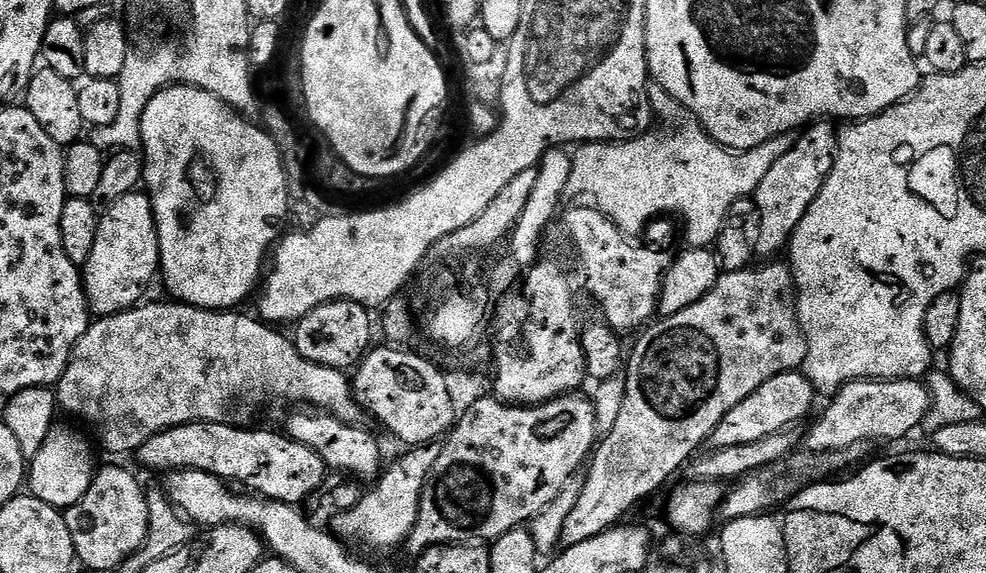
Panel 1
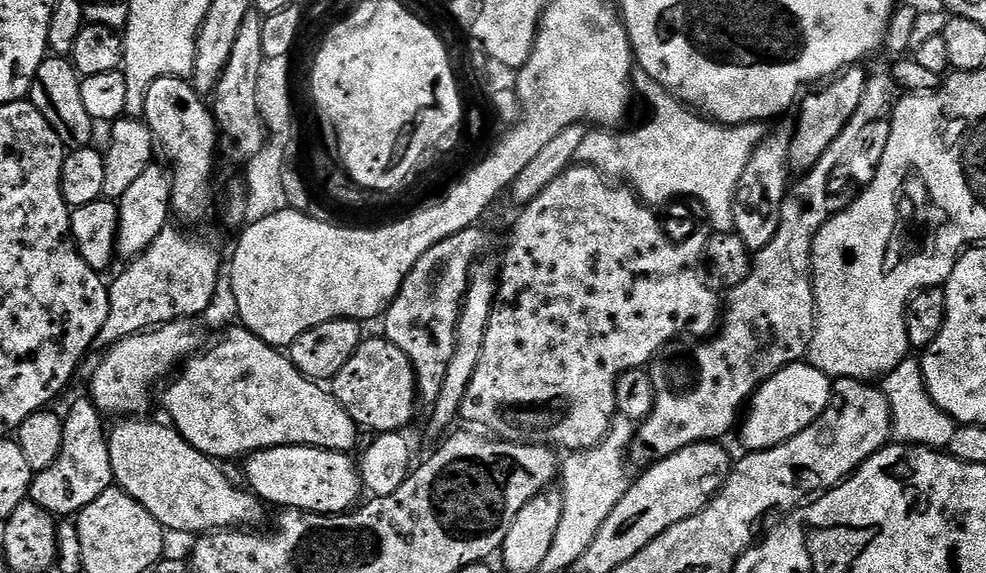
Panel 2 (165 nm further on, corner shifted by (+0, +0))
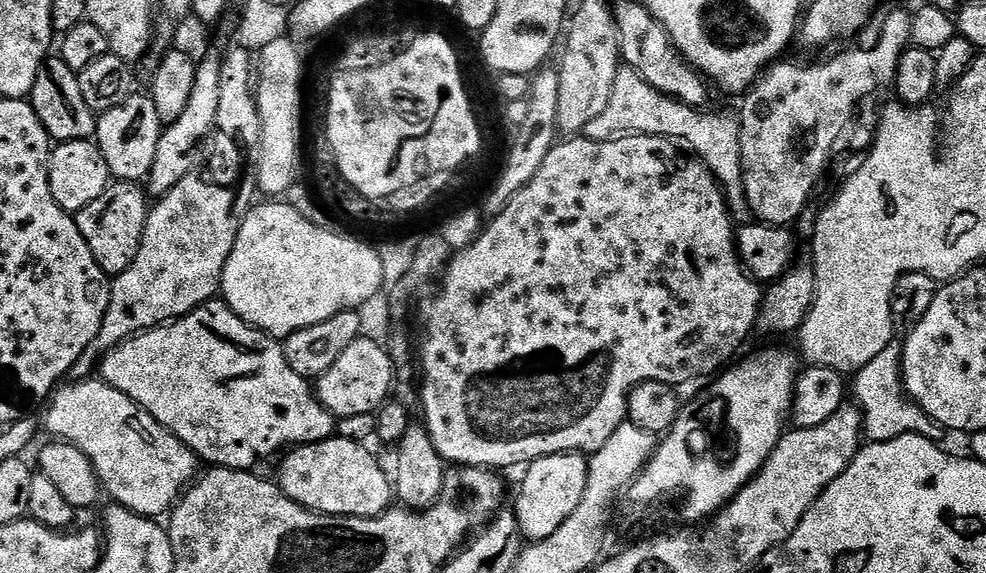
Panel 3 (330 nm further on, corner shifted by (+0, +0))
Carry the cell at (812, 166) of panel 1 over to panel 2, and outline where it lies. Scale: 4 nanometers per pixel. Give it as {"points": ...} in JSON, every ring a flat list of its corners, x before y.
{"points":[[864,66,846,68,823,86,812,90,817,92,810,93,808,97,805,95,799,101,800,117,792,128,792,141,788,151,788,166,793,173,803,174,811,170,820,161,822,154,830,150,830,142,834,142,834,138,838,138,838,134,846,130,862,102,869,75,869,69,864,69]]}

